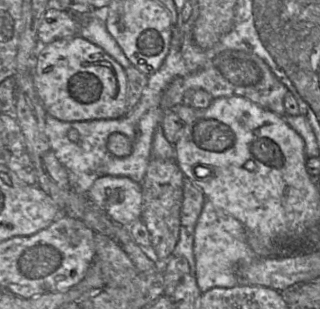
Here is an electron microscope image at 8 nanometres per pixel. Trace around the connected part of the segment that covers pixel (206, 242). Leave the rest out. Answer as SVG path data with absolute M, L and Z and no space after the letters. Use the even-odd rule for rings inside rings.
M206 201L194 231L196 280L202 293L215 288L232 288L238 284L237 269L258 257L248 244L246 229L235 217Z

